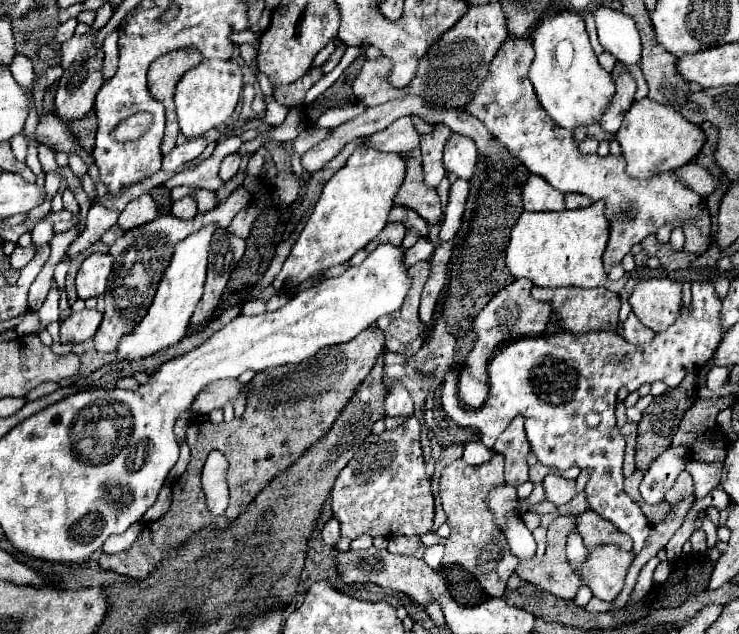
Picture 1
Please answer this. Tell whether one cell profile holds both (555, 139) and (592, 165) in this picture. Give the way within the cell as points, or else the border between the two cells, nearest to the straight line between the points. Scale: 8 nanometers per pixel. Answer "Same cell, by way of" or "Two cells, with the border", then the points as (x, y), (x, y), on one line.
Same cell, by way of (571, 157)

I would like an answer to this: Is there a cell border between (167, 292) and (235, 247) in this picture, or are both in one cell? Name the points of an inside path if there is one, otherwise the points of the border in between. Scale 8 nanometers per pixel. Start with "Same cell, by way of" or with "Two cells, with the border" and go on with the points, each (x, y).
Two cells, with the border (190, 330), (191, 316), (196, 310), (199, 300), (203, 297), (211, 240), (218, 227)

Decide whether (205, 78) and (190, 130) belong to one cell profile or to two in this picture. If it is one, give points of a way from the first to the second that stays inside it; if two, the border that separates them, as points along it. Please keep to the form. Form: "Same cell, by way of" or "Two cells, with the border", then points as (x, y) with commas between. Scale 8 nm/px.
Same cell, by way of (195, 104)

